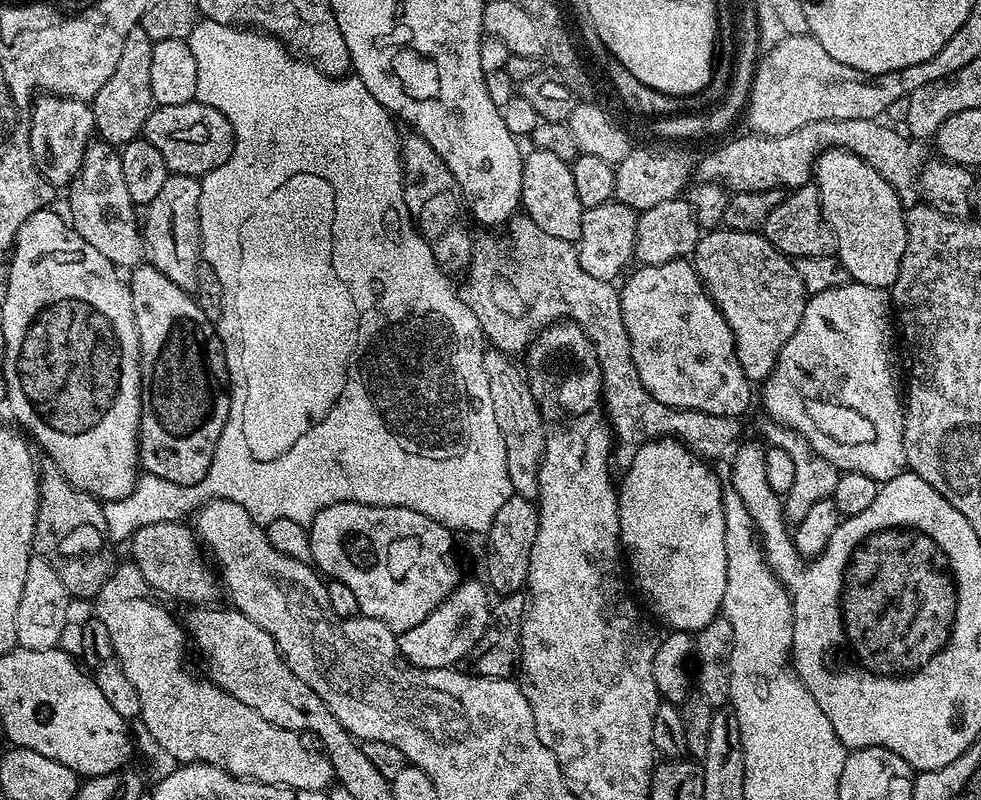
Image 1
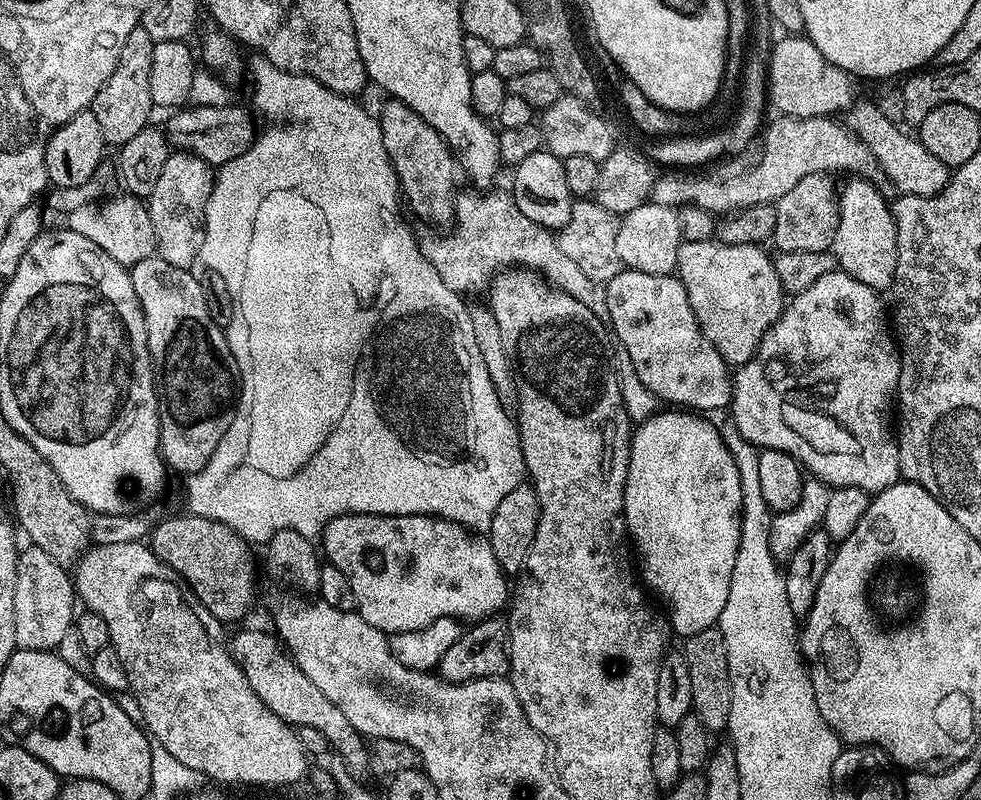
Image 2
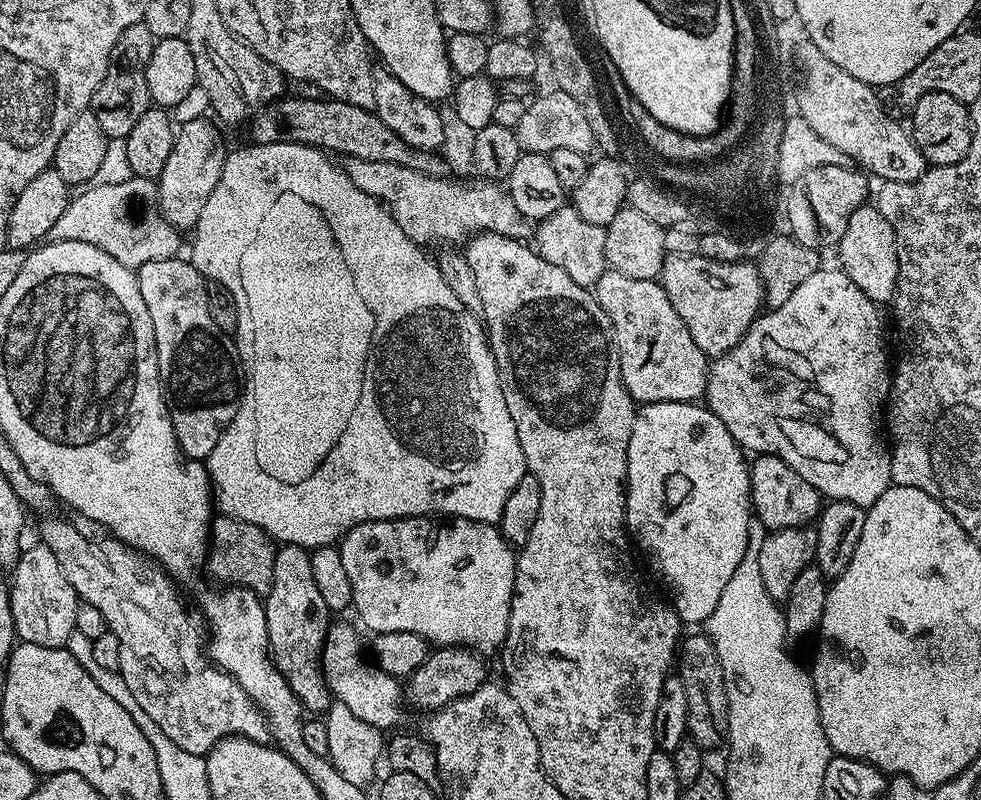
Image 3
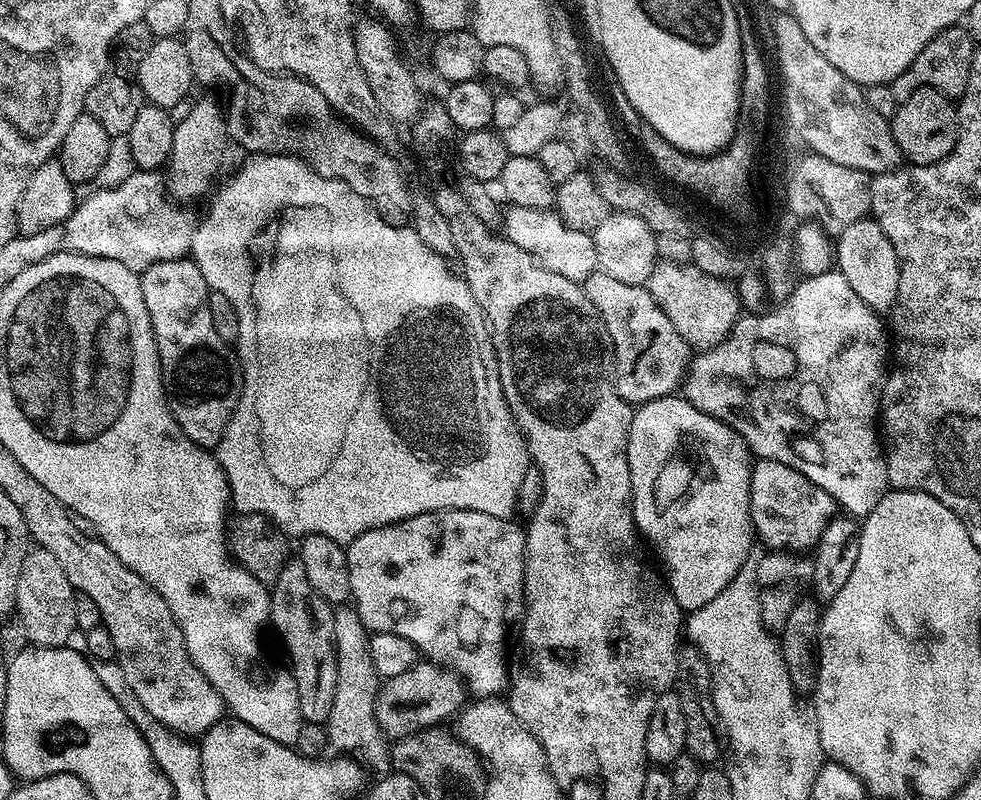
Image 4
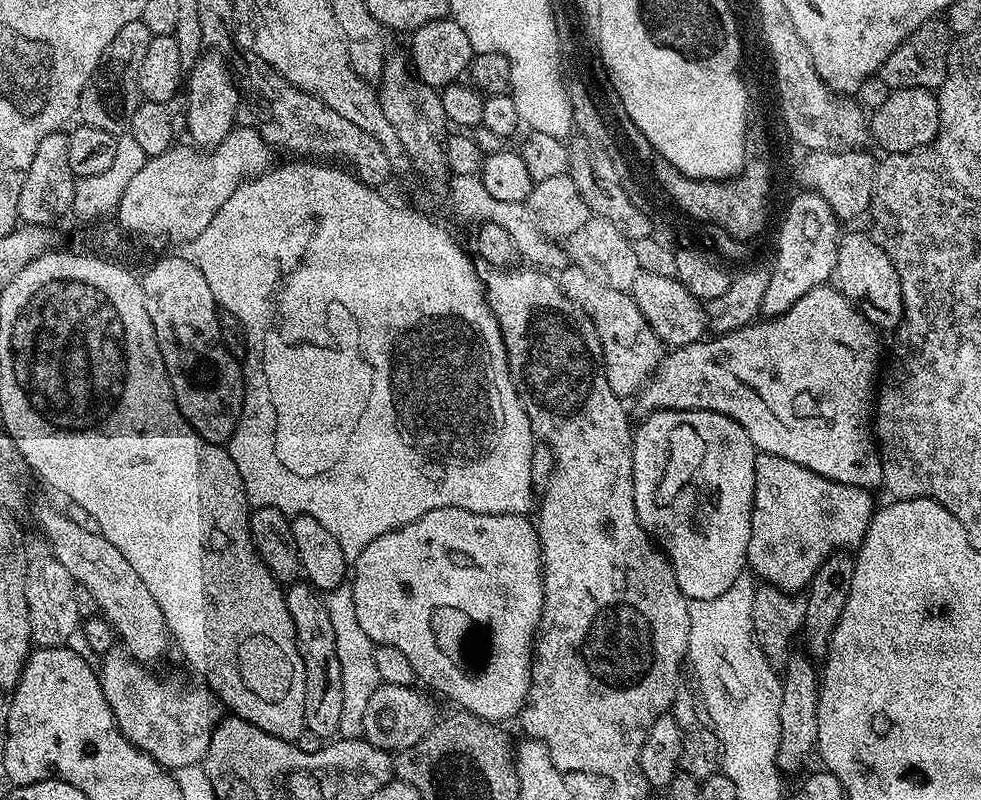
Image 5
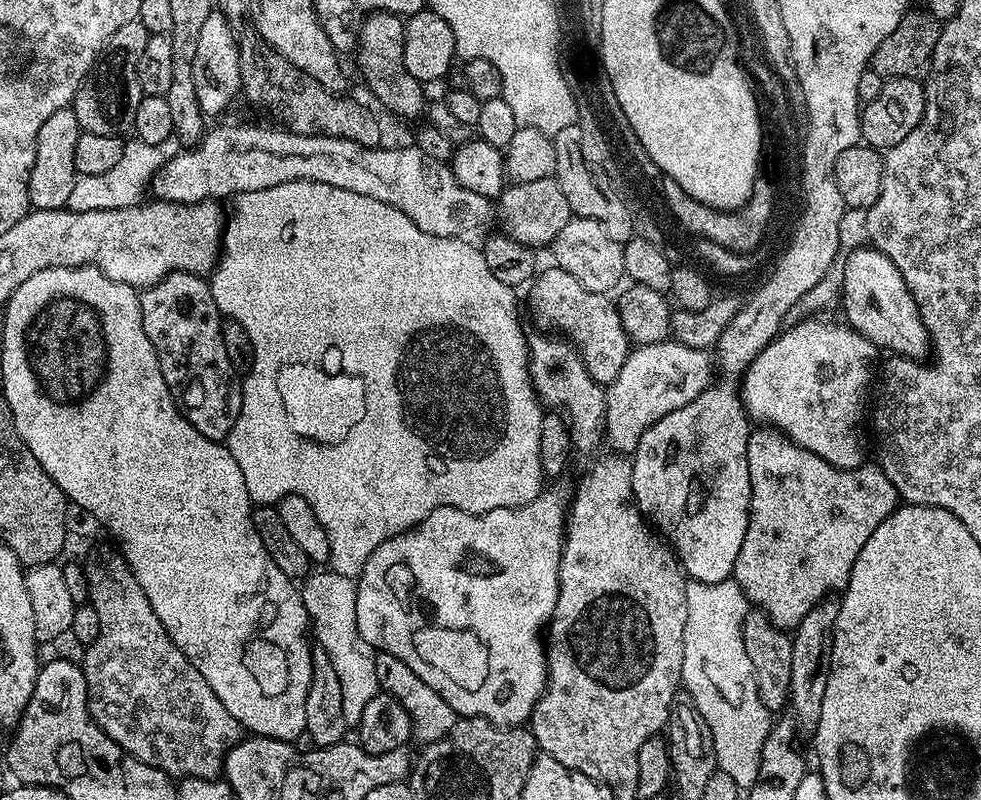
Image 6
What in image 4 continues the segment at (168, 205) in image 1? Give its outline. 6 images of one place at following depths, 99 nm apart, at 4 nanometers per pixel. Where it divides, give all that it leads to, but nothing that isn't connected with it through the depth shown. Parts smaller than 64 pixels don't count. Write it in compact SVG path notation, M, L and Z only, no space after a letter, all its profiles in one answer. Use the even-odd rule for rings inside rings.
M212 100L198 101L184 117L179 117L174 130L174 146L166 165L167 171L172 171L172 180L170 176L168 184L171 195L182 202L188 202L184 200L194 196L207 197L212 179L219 174L220 167L224 164L228 140L230 144L226 112Z

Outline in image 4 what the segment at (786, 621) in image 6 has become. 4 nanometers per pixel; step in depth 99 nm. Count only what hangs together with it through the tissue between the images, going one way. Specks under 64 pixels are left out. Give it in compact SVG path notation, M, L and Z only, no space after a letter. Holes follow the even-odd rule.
M757 459L752 466L750 510L752 511L752 530L755 539L759 543L761 540L766 546L765 549L791 550L796 554L804 554L815 549L822 530L826 530L828 523L837 515L838 505L833 496L826 494L826 490L822 490L822 486L814 486L814 482L810 482L810 478L806 478L806 474L798 474L798 470L794 470L782 462Z

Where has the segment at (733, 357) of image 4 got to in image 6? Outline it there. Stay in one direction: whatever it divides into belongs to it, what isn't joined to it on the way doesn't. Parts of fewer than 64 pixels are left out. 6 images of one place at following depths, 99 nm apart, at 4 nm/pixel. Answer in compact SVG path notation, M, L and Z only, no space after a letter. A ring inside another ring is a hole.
M805 318L785 327L754 358L742 377L744 410L753 421L763 422L784 433L798 446L818 454L835 468L858 468L866 456L860 453L860 427L866 424L864 395L872 384L872 363L878 349L861 332L849 328L847 323L835 324L826 318ZM671 338L633 347L614 382L606 388L604 431L607 443L612 443L617 453L635 453L642 434L650 430L654 422L694 402L694 398L709 388L714 380L712 368L714 372L713 357L705 349L678 344Z

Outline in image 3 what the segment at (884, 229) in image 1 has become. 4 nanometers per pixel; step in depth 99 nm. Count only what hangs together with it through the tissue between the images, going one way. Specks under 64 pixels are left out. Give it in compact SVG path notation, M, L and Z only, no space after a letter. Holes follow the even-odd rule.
M864 203L861 208L854 210L846 222L846 230L838 245L840 251L839 267L848 275L850 282L866 294L877 306L884 306L891 301L896 293L898 278L898 254L894 230L886 218L871 203Z

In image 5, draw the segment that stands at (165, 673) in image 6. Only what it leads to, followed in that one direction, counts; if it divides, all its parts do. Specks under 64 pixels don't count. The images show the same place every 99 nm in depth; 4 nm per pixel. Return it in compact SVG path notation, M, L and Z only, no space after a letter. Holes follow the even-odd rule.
M123 650L103 653L98 675L102 694L106 696L106 702L116 719L116 728L135 748L157 760L165 770L194 766L203 761L206 750L210 750L210 738L214 738L214 730L222 719L222 705L215 692L204 686L200 686L197 692L180 692L178 685L159 680L152 670L133 660Z

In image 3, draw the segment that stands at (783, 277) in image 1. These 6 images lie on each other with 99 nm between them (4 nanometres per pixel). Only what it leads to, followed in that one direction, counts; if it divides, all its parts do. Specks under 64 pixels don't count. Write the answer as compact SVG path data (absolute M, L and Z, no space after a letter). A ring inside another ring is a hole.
M674 254L665 255L658 283L666 290L666 298L670 298L670 306L686 322L686 330L690 330L690 338L698 342L698 350L705 352L709 358L726 354L746 334L748 327L761 315L760 303L766 300L764 280L760 277L759 267L752 262L731 264L718 262L714 258L706 258L699 254Z

